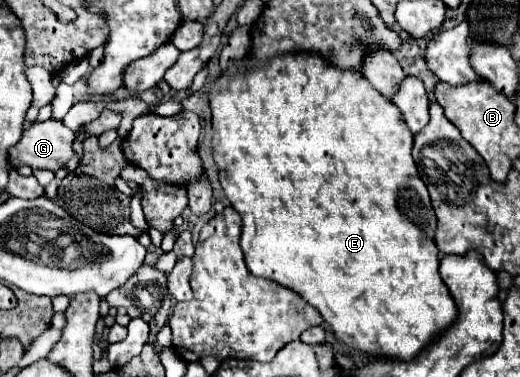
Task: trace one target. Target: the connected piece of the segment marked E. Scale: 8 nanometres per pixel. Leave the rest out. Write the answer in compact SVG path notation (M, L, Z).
M281 55L281 57L273 57L269 59L267 67L259 67L259 69L245 69L245 71L239 71L235 75L221 75L215 83L213 83L213 89L209 93L209 99L211 99L211 111L213 111L213 127L215 127L215 135L213 135L213 159L219 167L219 181L221 181L221 187L227 195L227 199L231 201L231 205L235 207L235 211L241 215L243 219L243 229L241 229L241 249L243 249L243 255L245 255L245 263L249 267L249 271L257 277L265 277L269 281L275 281L275 283L281 283L283 287L289 287L291 291L297 291L297 295L301 295L307 303L311 303L323 317L323 321L331 327L331 331L335 333L335 337L347 345L347 347L353 347L353 349L359 349L361 353L367 353L371 359L393 359L393 361L411 361L415 359L417 353L421 353L425 347L429 347L429 343L433 343L443 331L447 331L455 319L457 319L457 305L447 289L447 285L443 283L441 275L439 275L439 249L435 245L435 231L437 231L437 219L435 219L435 211L431 207L431 201L429 201L429 193L427 193L427 187L425 183L421 181L419 177L419 171L415 167L415 161L411 157L411 149L413 149L413 133L409 131L409 127L405 125L399 109L387 101L381 93L377 93L371 83L357 71L339 71L335 67L331 67L327 61L323 61L319 55Z

